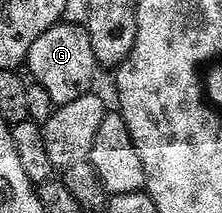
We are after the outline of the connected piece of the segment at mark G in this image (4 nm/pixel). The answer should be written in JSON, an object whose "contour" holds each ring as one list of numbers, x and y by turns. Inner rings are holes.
{"contour":[[59,21,44,29,44,33,32,41,32,49,28,49,24,67,30,70,29,78,41,85,55,105,76,101,76,97,87,94,93,88,90,86,94,83,96,64,92,41,88,41,85,26]]}

